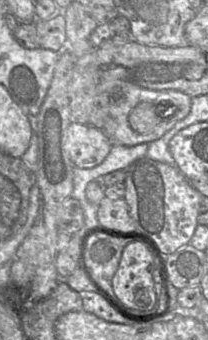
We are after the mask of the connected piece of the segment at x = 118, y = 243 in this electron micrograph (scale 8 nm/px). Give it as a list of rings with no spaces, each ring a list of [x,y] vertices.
[[[95,234],[87,241],[85,263],[93,278],[113,298],[117,299],[112,279],[121,262],[122,253],[129,240],[105,234]]]

